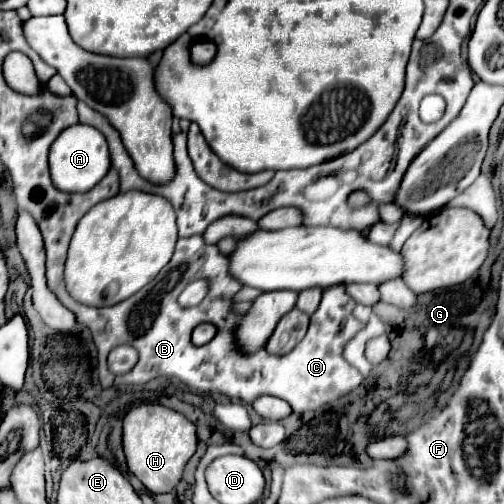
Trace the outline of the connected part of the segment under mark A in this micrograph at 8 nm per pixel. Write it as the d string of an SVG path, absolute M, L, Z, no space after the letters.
M77 123L69 129L61 131L61 135L53 141L49 151L49 169L53 185L63 193L87 193L91 191L109 171L111 159L105 143L105 135L95 127Z

